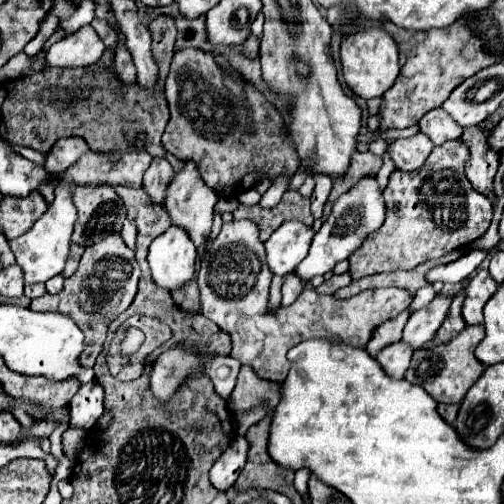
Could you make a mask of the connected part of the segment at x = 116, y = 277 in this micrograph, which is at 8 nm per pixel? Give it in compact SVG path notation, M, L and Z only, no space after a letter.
M116 233L104 237L100 243L86 247L76 273L70 279L66 279L64 289L58 295L44 293L42 297L32 299L29 308L34 311L58 311L70 315L84 333L84 351L80 357L80 365L94 367L98 353L102 351L108 325L112 319L120 315L120 311L126 311L134 301L138 279L140 279L140 267L134 259L134 253L126 247L124 239Z

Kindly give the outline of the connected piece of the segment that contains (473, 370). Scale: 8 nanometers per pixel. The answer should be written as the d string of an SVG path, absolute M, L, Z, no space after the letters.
M466 325L450 343L414 351L412 363L410 363L404 379L426 389L438 403L460 403L464 399L466 391L474 385L474 381L486 369L484 363L478 361L474 355L474 349L482 341L482 337L484 337L482 325Z

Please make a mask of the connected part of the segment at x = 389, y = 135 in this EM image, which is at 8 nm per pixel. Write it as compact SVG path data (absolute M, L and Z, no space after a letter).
M416 123L416 125L406 127L406 129L388 129L388 131L384 131L378 139L390 139L390 141L394 141L394 139L398 139L398 137L410 137L410 135L416 135L418 131L420 131L420 125Z

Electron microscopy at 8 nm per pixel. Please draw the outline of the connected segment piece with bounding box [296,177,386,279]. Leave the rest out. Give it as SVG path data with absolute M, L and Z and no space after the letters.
M374 177L364 179L358 185L354 185L348 193L344 193L342 197L336 199L330 219L314 235L314 241L310 245L310 253L298 265L296 275L302 279L312 279L314 275L324 275L324 273L332 271L338 261L348 259L354 253L354 249L358 249L370 233L374 233L378 227L382 227L384 213L386 213L386 207L384 207L382 191L378 189L378 183Z

